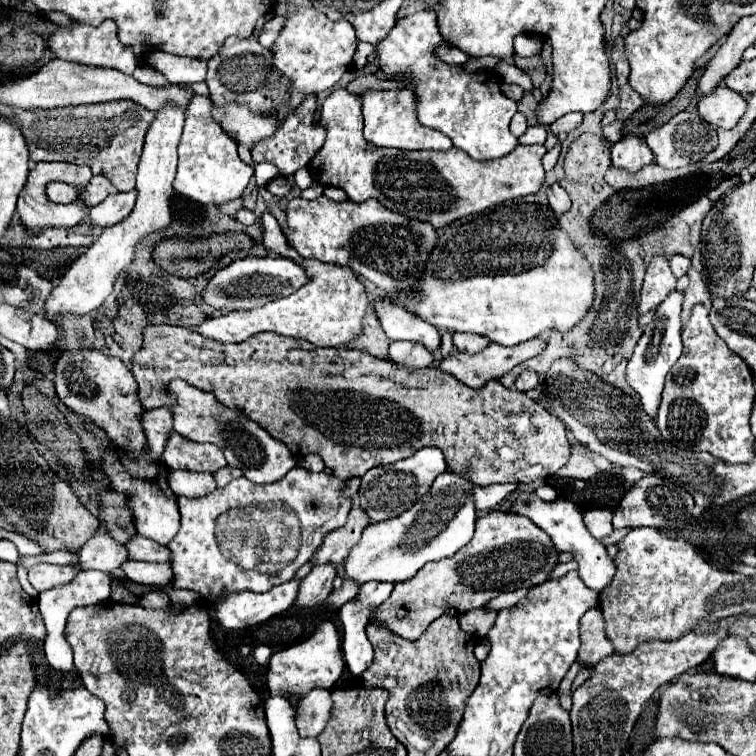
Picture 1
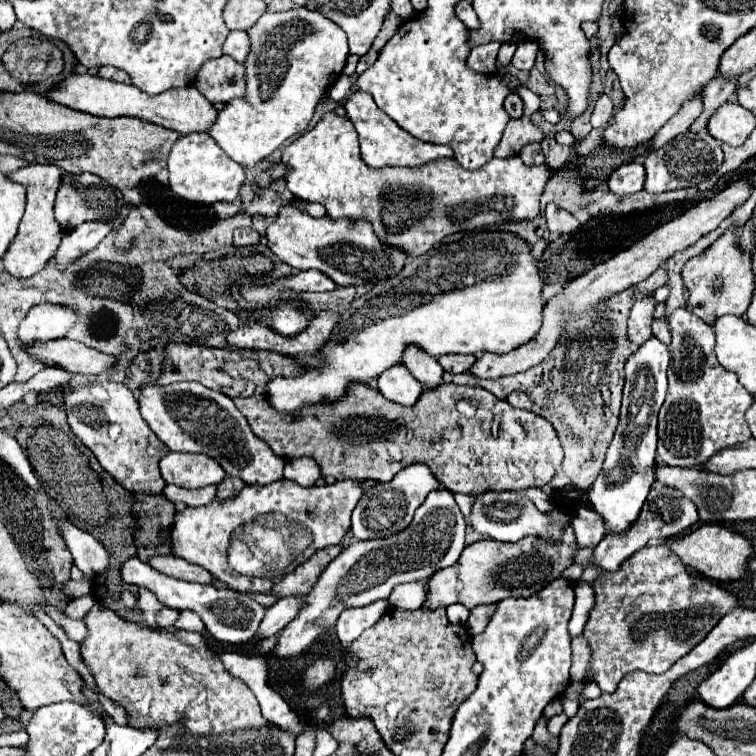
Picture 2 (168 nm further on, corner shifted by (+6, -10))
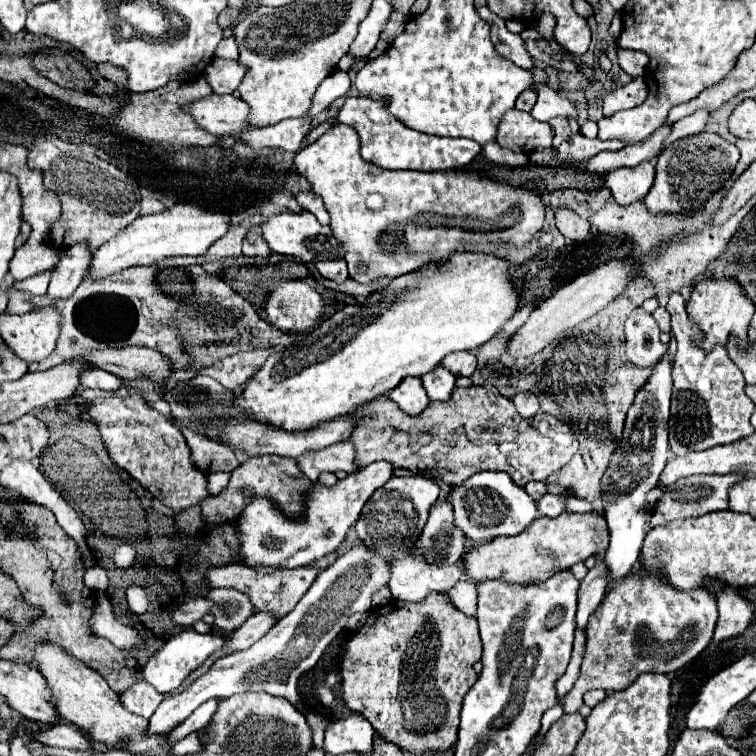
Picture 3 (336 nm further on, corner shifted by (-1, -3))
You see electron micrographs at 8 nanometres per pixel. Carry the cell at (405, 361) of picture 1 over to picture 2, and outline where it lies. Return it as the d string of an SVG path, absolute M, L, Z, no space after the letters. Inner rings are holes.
M405 364L385 370L385 374L377 378L377 388L385 398L403 406L413 406L421 394L421 382L409 374Z

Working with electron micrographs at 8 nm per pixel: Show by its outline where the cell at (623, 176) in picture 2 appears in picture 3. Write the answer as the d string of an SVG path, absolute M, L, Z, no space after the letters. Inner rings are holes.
M644 161L636 167L620 167L610 171L604 179L604 185L610 189L612 197L620 205L630 205L644 199L654 183L654 165Z

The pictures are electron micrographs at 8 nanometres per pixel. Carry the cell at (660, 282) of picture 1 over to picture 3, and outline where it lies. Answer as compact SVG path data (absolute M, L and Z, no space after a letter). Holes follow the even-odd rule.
M640 307L630 313L624 323L626 337L626 359L636 367L656 367L660 357L666 355L668 345L660 341L660 327L650 313L644 313Z

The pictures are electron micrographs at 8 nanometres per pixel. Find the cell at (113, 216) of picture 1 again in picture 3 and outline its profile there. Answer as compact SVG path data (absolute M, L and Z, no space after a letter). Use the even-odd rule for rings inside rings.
M84 243L64 249L58 265L52 271L52 281L48 287L48 297L52 299L70 299L84 275L88 273L92 253Z

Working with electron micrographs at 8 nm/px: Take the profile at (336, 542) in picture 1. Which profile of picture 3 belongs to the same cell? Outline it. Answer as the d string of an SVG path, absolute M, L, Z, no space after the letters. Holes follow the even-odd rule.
M226 565L226 567L212 569L206 577L212 583L212 587L238 589L238 591L246 593L248 599L252 601L252 607L254 607L256 613L264 611L264 613L272 613L276 619L282 619L284 615L288 615L296 607L296 603L308 591L308 587L316 579L316 575L318 575L318 569L310 567L310 565L296 567L296 569L278 569L270 575L262 575L262 573L258 573L256 569L252 569L248 565Z

